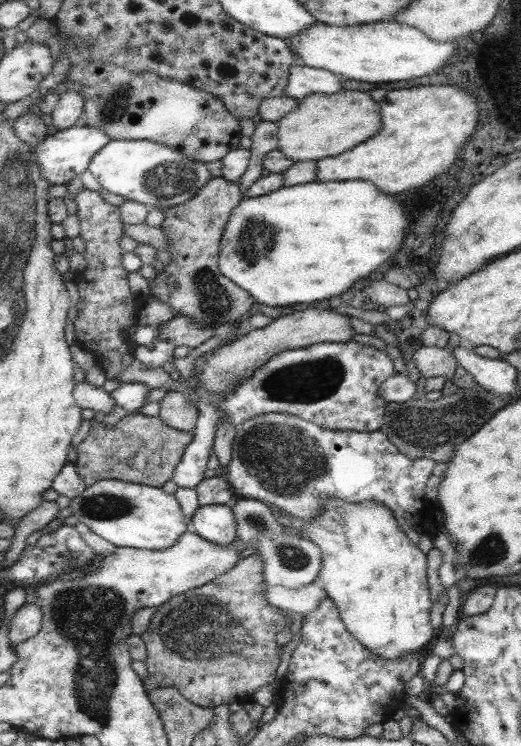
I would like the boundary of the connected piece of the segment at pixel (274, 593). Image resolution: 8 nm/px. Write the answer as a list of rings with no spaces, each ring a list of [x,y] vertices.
[[[317,581],[288,589],[283,586],[266,586],[265,597],[269,604],[281,608],[282,611],[291,611],[301,616],[317,609],[321,599],[325,599],[326,594]]]

